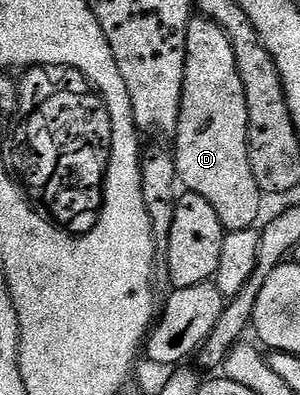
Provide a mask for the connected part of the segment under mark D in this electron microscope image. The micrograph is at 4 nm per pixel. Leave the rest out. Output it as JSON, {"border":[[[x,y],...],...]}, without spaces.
{"border":[[[195,16],[187,24],[185,52],[187,53],[187,59],[185,60],[185,84],[183,85],[183,95],[181,96],[181,116],[173,135],[173,141],[175,141],[175,146],[173,145],[175,167],[179,173],[182,189],[201,196],[204,200],[209,200],[209,204],[213,204],[213,209],[217,212],[217,220],[221,220],[224,231],[252,229],[256,225],[255,221],[258,220],[259,213],[263,210],[265,195],[263,189],[257,184],[257,176],[253,176],[253,164],[249,164],[249,104],[245,100],[245,88],[247,86],[241,84],[241,72],[237,68],[237,56],[233,52],[233,44],[229,40],[229,36],[225,36],[221,24],[217,24],[212,18]]]}

